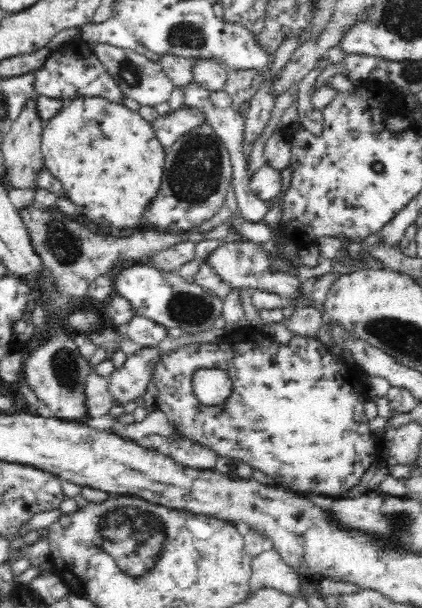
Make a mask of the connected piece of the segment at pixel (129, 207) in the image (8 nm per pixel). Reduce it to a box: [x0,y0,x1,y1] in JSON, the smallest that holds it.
[40,95,164,229]

